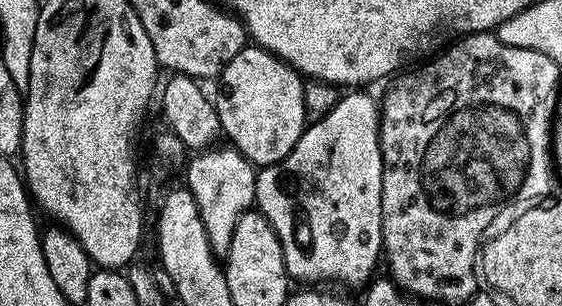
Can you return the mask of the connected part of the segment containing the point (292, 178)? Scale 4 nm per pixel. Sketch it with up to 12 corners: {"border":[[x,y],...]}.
{"border":[[346,91],[256,211],[305,286],[374,279],[381,109]]}

